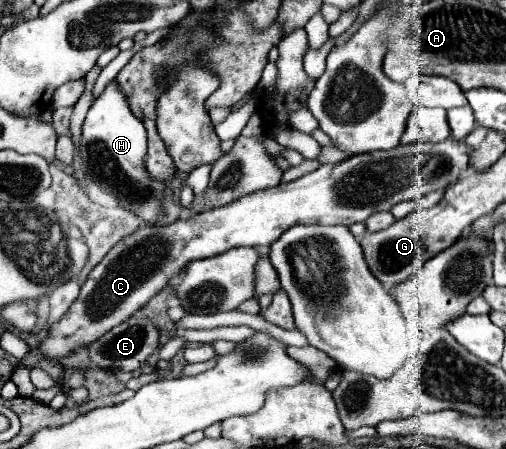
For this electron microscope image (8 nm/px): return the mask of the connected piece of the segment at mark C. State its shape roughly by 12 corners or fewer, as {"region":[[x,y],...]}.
{"region":[[452,138],[324,164],[228,206],[148,224],[88,274],[36,354],[138,312],[188,260],[350,226],[444,190]]}

